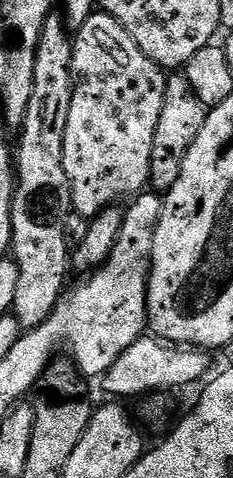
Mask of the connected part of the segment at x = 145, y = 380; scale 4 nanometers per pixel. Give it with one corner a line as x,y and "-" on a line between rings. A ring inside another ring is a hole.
141,337
126,349
126,353
122,353
122,357
118,357
118,361
114,361
114,365
110,365
102,377
104,391
108,397
129,401
135,395
147,397
153,393
172,393
175,387
199,384
209,374
208,355
204,349
185,349
180,345
169,345
159,337

